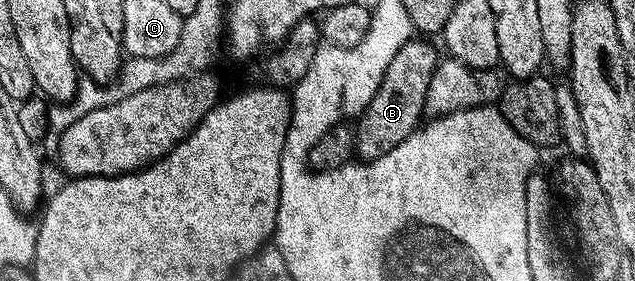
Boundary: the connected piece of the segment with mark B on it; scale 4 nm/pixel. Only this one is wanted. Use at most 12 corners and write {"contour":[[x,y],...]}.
{"contour":[[408,40],[355,121],[361,161],[421,127],[435,46]]}

